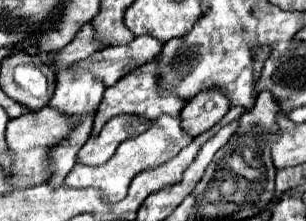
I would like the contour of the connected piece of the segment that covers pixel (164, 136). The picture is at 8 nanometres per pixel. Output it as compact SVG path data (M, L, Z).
M159 116L147 132L121 142L119 148L117 148L117 152L113 154L113 158L109 162L105 162L101 166L75 164L73 170L65 178L65 186L69 186L69 188L89 188L91 186L91 188L97 188L105 200L119 202L119 200L123 200L127 196L127 188L129 188L131 180L139 172L151 170L151 168L157 168L157 166L165 164L167 160L171 160L173 156L177 156L179 150L185 148L191 140L193 138L183 132L179 118Z

